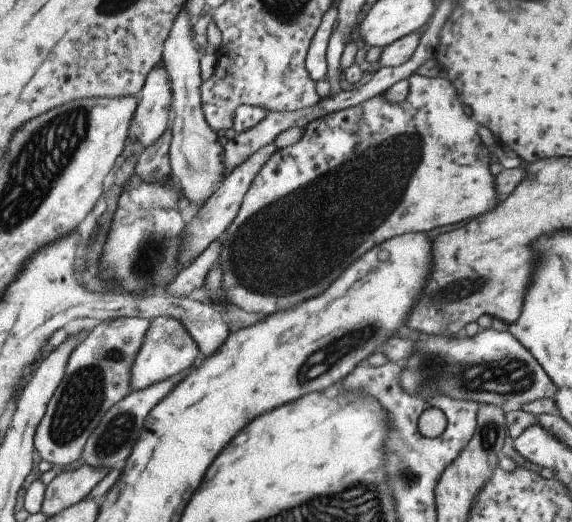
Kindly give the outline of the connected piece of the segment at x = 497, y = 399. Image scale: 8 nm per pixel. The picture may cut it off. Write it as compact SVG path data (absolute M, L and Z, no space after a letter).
M479 328L476 335L472 337L458 337L455 335L425 335L420 334L418 340L414 342L414 353L409 354L405 360L399 362L401 370L398 372L398 383L400 388L405 391L408 395L415 395L420 399L428 401L436 393L437 395L445 395L452 399L461 399L480 403L493 403L501 406L504 410L515 410L527 402L532 400L537 400L537 398L552 398L556 393L555 383L545 374L545 371L539 366L539 363L533 358L533 355L524 347L521 346L520 342L517 342L516 338L513 338L513 335L509 332L499 332L495 329L482 329Z

